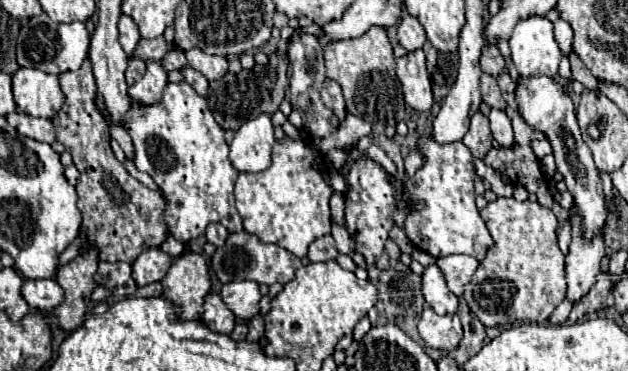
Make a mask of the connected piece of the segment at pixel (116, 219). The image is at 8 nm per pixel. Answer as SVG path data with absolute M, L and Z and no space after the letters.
M85 58L83 66L77 72L63 72L59 74L59 82L61 82L61 90L65 94L65 104L61 108L61 112L53 118L53 126L55 126L55 136L57 140L65 146L67 152L71 152L73 156L73 164L79 168L81 176L77 182L77 194L79 194L79 210L83 214L83 232L87 234L87 242L83 244L83 250L87 250L89 246L97 246L99 248L99 258L107 260L107 262L129 262L133 264L135 258L151 246L161 246L167 238L167 226L163 220L163 212L165 212L165 198L161 192L155 192L151 188L147 188L145 184L141 184L139 180L135 180L133 176L127 174L127 170L123 168L123 164L113 156L113 150L109 146L109 126L103 118L103 114L97 110L95 106L95 80L93 80L93 66L91 60Z

